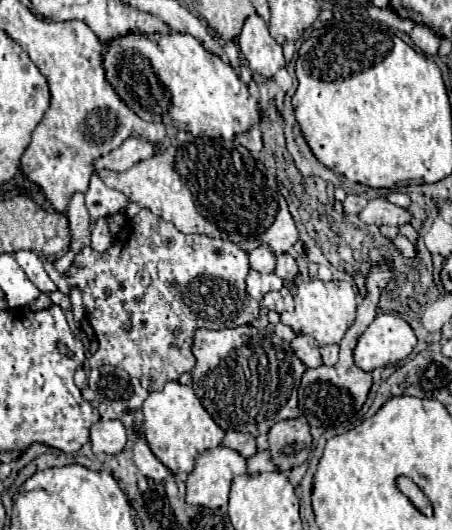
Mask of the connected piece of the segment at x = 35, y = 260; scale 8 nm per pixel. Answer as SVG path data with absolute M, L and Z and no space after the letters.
M18 251L16 255L18 265L24 269L24 273L28 275L28 279L42 291L42 293L52 293L56 291L54 281L48 277L48 273L44 271L44 265L40 261L40 257L34 251Z

